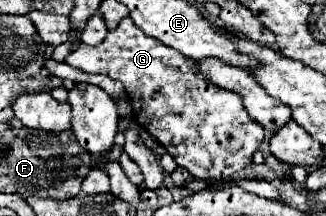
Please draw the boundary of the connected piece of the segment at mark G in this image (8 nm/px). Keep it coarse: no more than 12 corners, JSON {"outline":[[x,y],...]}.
{"outline":[[129,17],[65,63],[121,81],[195,179],[229,181],[265,129]]}

